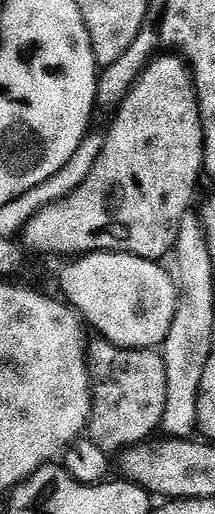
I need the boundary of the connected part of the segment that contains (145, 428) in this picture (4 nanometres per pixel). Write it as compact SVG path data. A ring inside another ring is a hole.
M94 339L88 345L88 360L97 377L88 426L88 437L90 433L93 444L99 449L113 451L153 438L153 433L159 432L168 399L166 361L161 352L154 347L121 349L108 340Z

